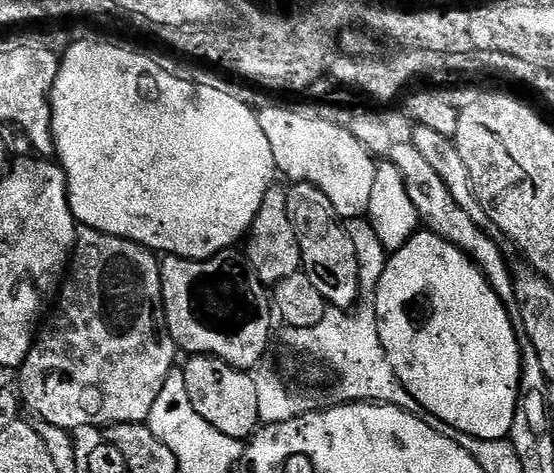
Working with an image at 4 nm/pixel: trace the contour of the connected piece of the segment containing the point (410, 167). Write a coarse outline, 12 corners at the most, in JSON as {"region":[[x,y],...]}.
{"region":[[409,140],[388,161],[419,222],[468,254],[502,304],[514,274],[491,234],[472,223]]}

